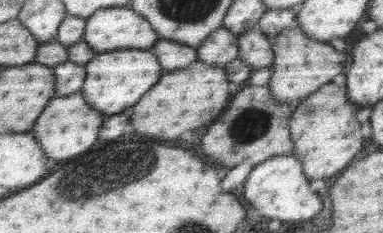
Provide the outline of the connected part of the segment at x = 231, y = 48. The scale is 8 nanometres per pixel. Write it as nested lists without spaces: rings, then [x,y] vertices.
[[[219,27],[211,33],[196,49],[198,60],[216,67],[224,67],[238,58],[238,37],[229,30]]]

